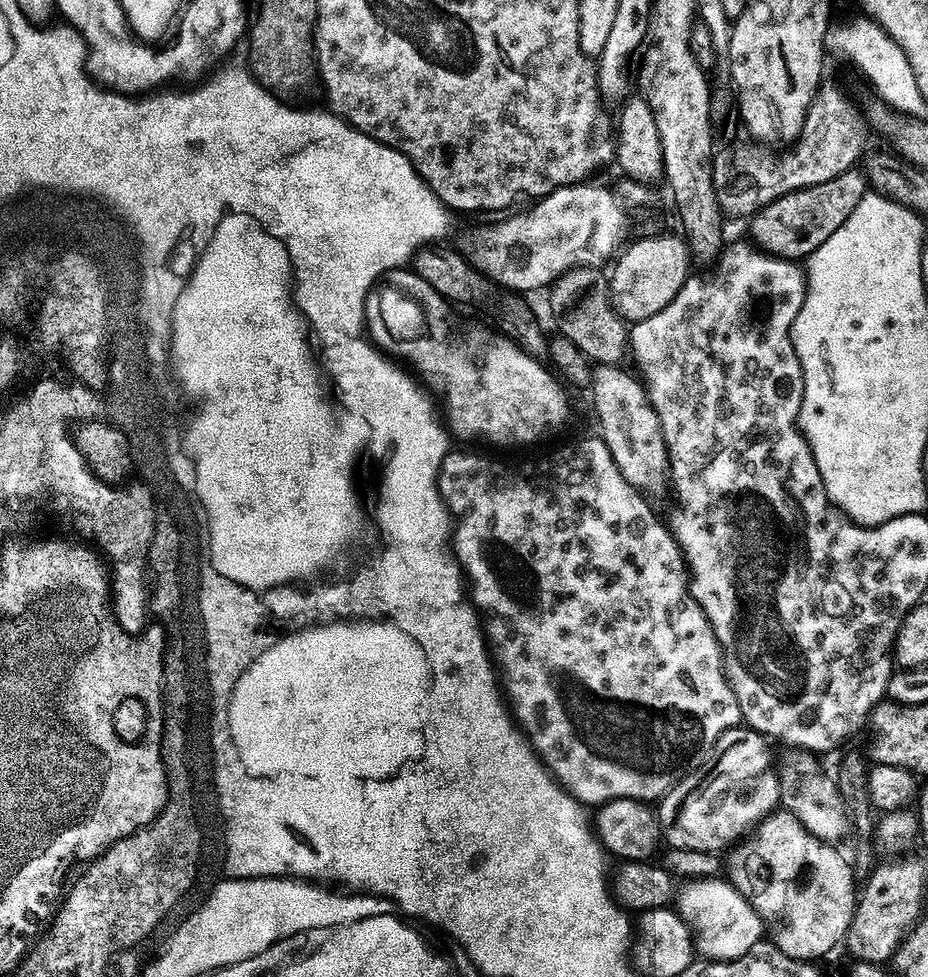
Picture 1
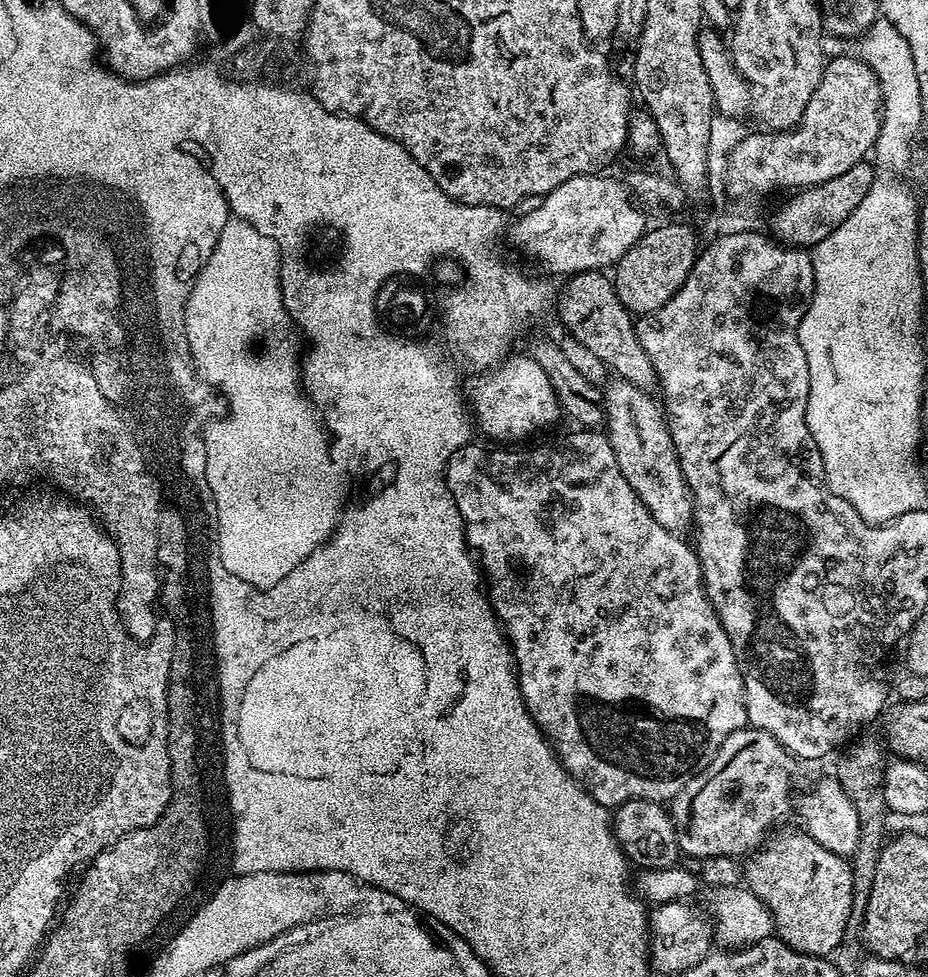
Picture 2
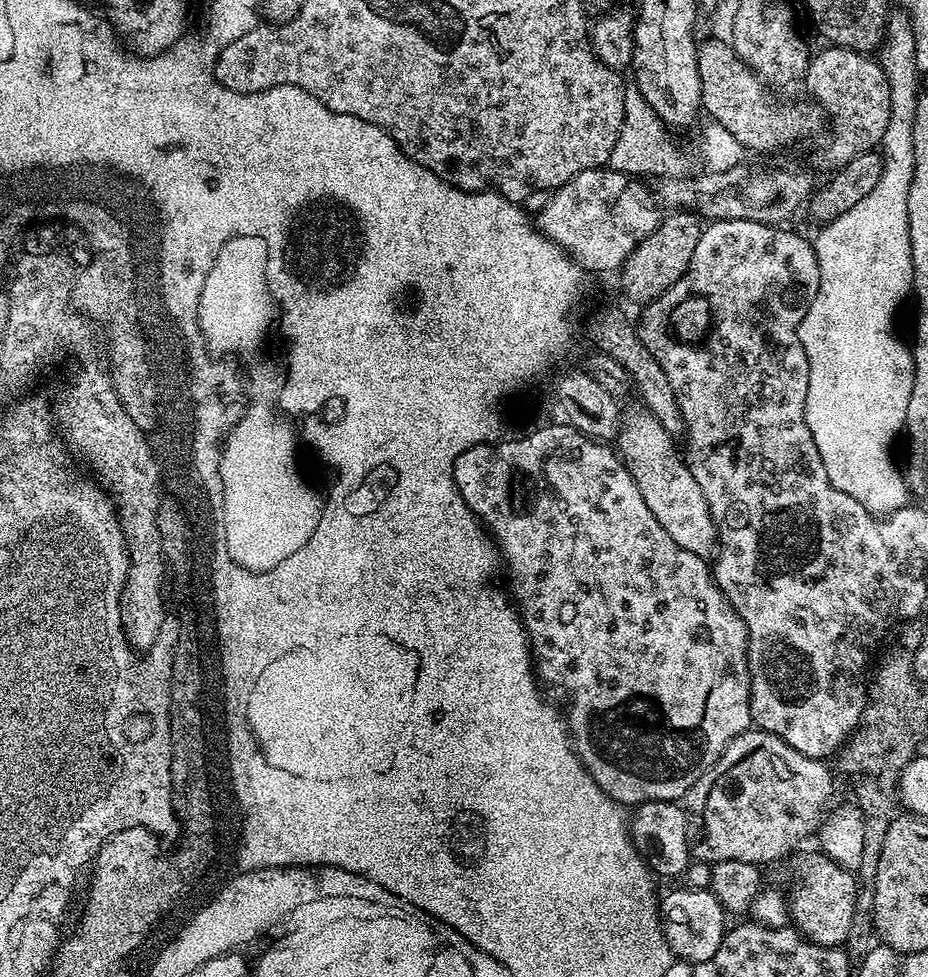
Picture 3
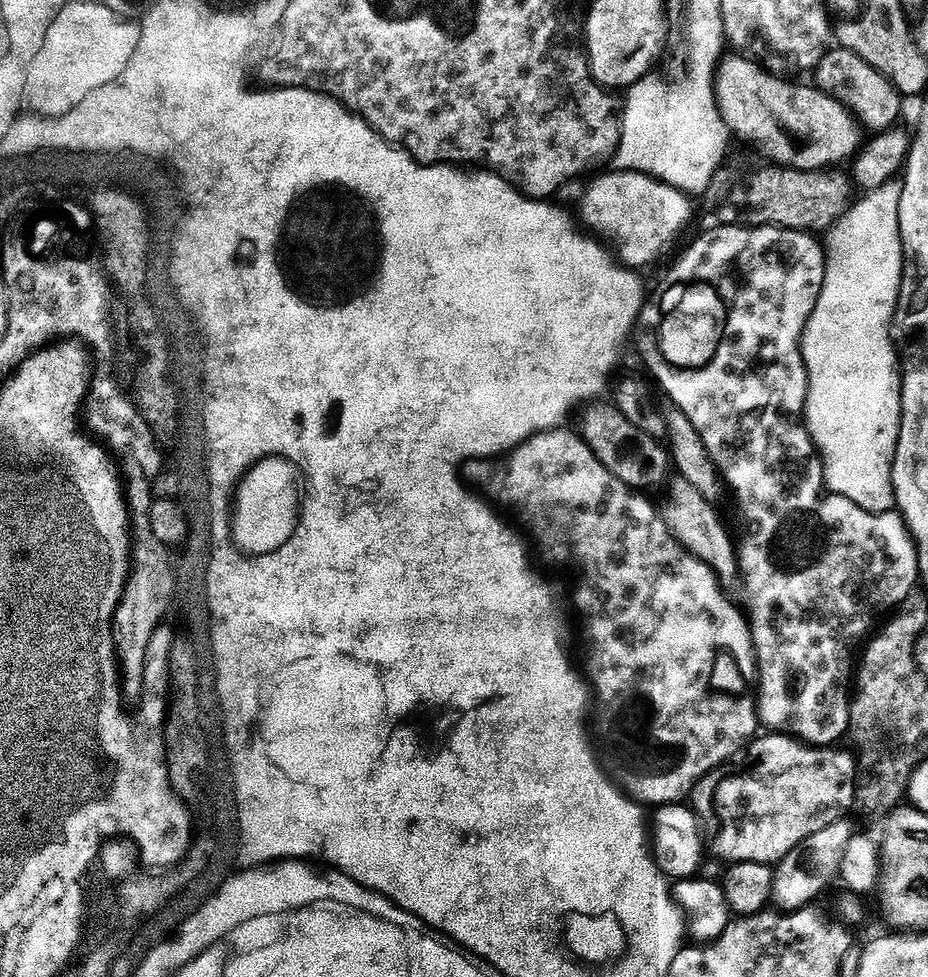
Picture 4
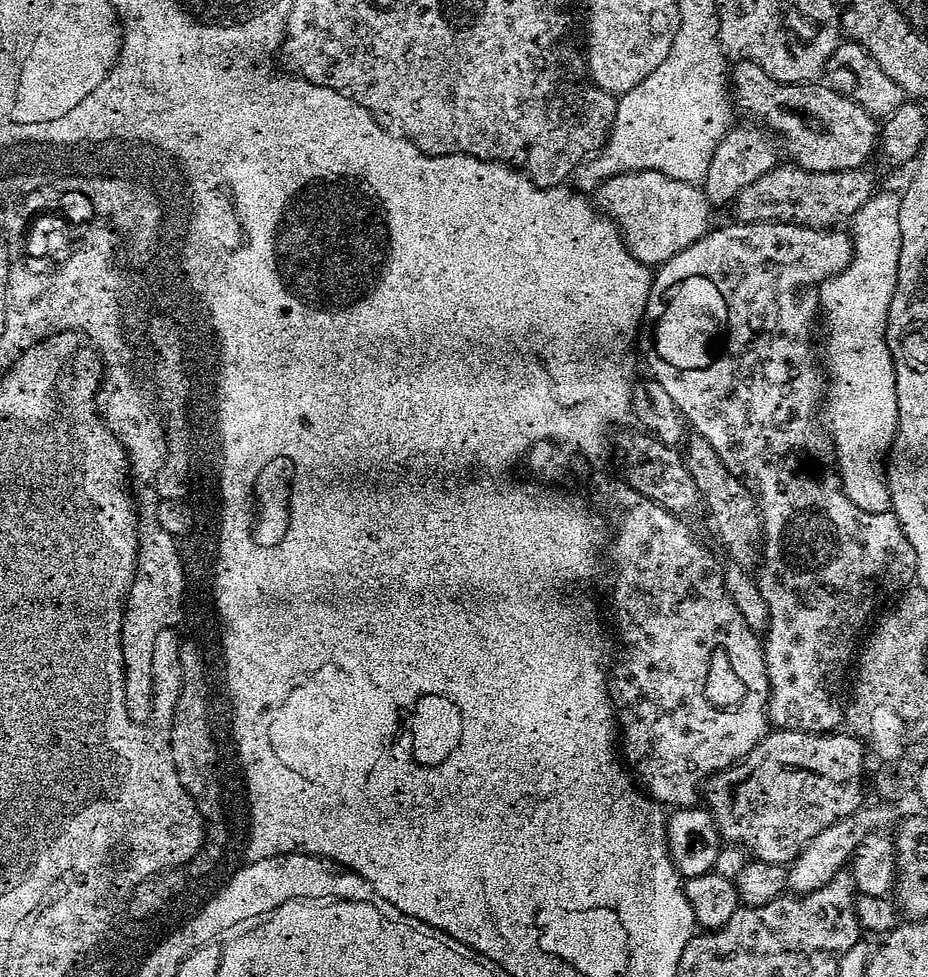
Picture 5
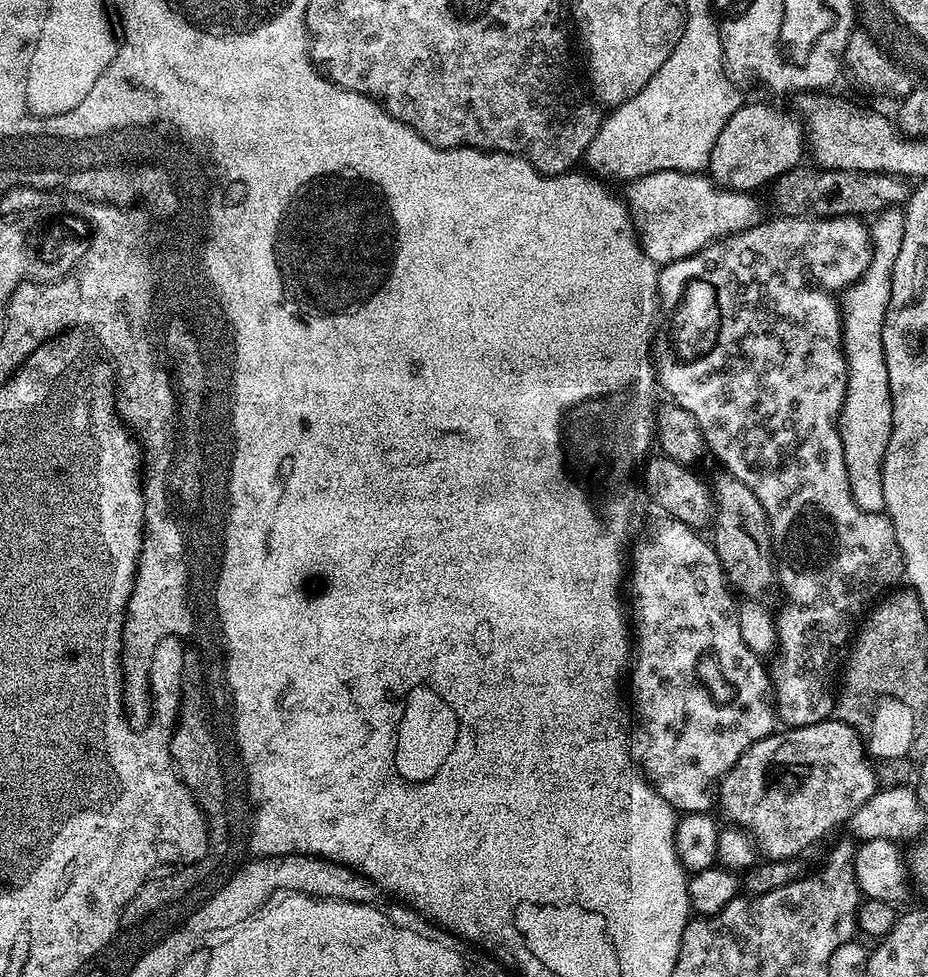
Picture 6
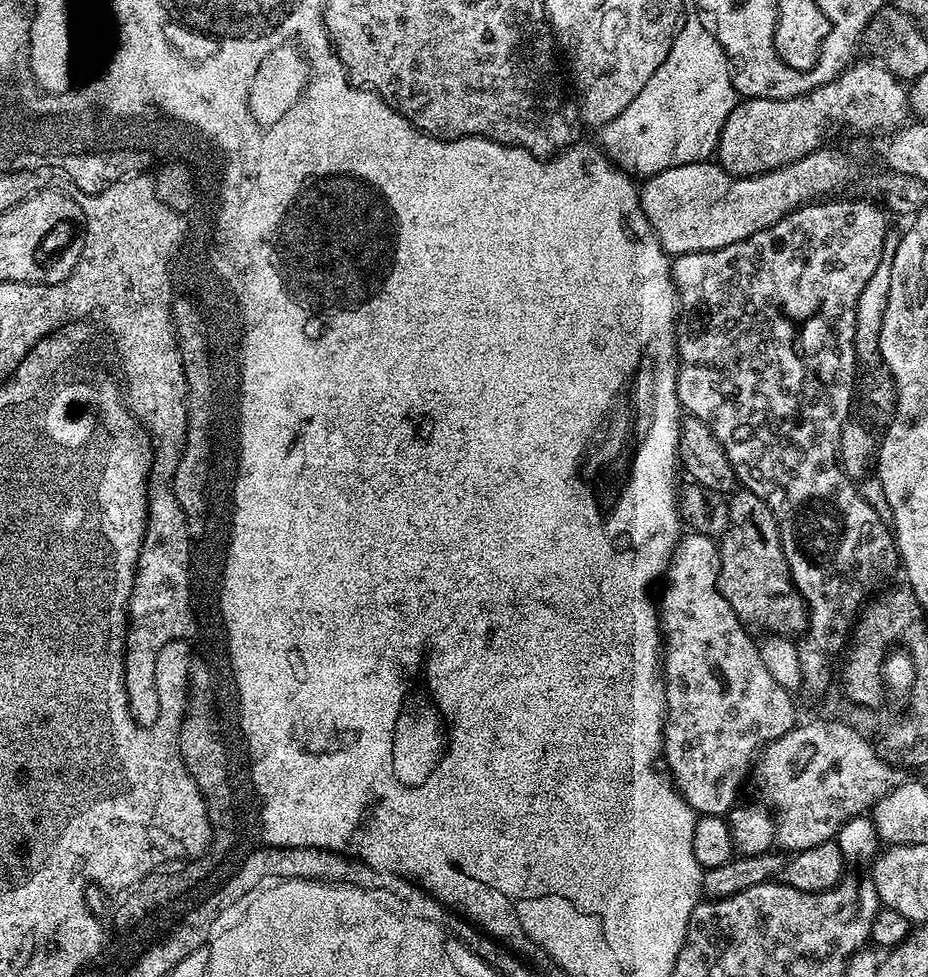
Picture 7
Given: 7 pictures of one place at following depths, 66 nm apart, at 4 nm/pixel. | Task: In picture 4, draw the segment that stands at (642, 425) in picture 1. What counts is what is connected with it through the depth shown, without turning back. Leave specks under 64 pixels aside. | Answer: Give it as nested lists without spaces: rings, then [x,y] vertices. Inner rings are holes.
[[[676,478],[668,488],[668,497],[662,504],[662,515],[664,525],[672,532],[672,537],[676,539],[684,549],[690,554],[697,556],[702,562],[706,562],[712,567],[721,581],[736,580],[738,576],[738,552],[732,548],[732,540],[728,537],[728,532],[724,529],[722,521],[716,517],[713,501],[706,499],[690,482]]]

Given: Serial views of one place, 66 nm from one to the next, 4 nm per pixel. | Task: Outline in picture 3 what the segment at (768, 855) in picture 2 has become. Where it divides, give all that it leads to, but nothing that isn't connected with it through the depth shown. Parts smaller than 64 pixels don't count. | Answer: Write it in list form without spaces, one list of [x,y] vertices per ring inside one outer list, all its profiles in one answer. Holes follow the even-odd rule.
[[[816,854],[793,882],[792,893],[789,891],[786,896],[788,915],[796,931],[811,944],[821,944],[823,948],[843,945],[856,913],[857,887],[857,877],[849,869],[836,864],[829,856]]]

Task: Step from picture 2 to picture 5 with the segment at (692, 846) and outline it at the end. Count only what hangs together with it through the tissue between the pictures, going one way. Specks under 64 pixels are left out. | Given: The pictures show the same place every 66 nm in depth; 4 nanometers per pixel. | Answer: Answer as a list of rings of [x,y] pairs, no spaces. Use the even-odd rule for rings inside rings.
[[[772,730],[759,740],[745,756],[723,772],[709,776],[702,788],[706,807],[712,813],[721,841],[739,845],[755,859],[789,865],[826,826],[852,815],[865,803],[866,773],[864,746],[844,730],[835,732],[785,732]]]

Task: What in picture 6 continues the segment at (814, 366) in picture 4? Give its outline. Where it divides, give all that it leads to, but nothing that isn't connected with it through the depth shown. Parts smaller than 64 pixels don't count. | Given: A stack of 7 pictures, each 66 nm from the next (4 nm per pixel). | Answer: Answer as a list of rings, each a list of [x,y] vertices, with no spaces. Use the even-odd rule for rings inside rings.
[[[896,206],[884,208],[871,221],[870,231],[872,233],[870,266],[842,296],[844,357],[848,363],[848,389],[838,427],[854,502],[858,502],[858,506],[867,512],[883,513],[886,509],[886,494],[882,490],[882,466],[886,446],[892,434],[892,395],[882,346],[882,326],[890,302],[894,262],[898,258],[898,250],[902,250],[903,211]]]

